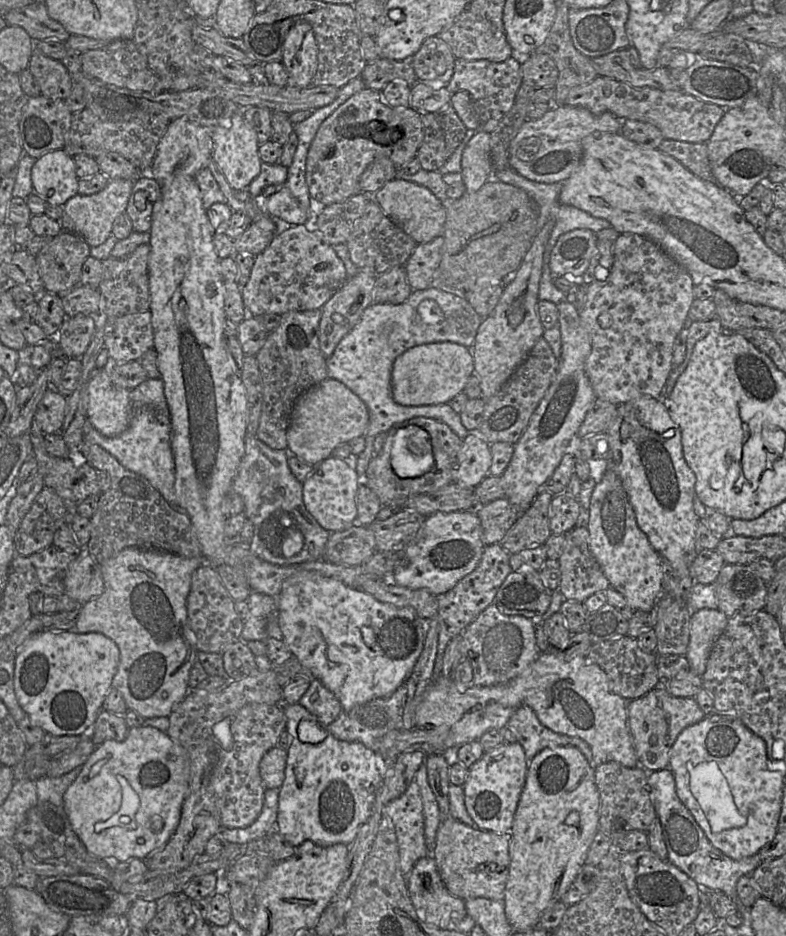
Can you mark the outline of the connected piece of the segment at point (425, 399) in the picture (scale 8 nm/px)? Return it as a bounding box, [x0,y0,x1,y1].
[392,342,474,406]

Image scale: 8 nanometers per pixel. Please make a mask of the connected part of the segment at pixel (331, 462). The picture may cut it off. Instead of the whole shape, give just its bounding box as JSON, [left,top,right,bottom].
[303,456,359,532]

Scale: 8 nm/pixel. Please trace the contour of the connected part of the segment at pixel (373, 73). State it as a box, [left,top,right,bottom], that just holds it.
[361,57,419,91]

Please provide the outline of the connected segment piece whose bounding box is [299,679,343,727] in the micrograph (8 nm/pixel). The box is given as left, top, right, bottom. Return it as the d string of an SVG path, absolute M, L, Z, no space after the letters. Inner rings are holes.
M318 679L311 681L299 704L314 715L324 727L333 723L343 711L336 696Z

